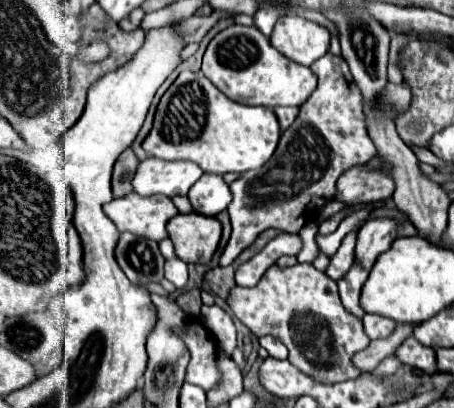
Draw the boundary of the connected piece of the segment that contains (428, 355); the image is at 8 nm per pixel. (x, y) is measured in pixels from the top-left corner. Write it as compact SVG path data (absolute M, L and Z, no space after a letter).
M409 336L397 350L395 350L395 356L407 364L407 366L413 366L413 368L419 368L427 374L435 374L435 350L433 348L427 348L423 344L419 344L413 336Z

